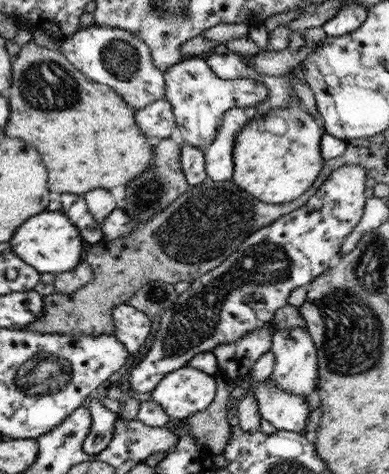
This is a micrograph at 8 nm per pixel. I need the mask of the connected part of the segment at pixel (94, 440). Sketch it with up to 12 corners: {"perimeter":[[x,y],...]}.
{"perimeter":[[97,398],[87,408],[92,427],[83,441],[86,454],[98,454],[112,442],[119,416]]}

